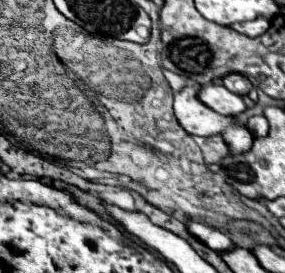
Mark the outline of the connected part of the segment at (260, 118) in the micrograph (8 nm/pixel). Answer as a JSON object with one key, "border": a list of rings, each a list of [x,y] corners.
{"border":[[[254,115],[247,121],[247,127],[256,137],[264,137],[269,132],[269,124],[264,115]]]}

